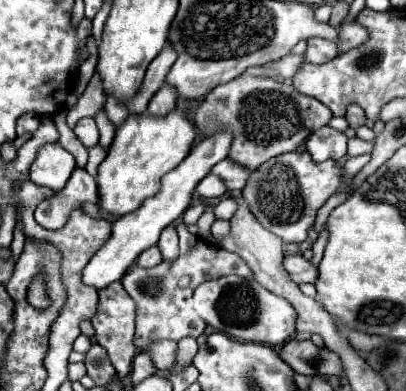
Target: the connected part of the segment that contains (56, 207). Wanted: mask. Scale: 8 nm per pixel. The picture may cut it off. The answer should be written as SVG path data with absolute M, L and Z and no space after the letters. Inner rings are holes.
M76 168L64 186L62 192L46 198L36 208L36 222L48 230L60 230L66 224L66 218L76 208L82 208L86 202L98 204L98 184L96 180L86 172Z

